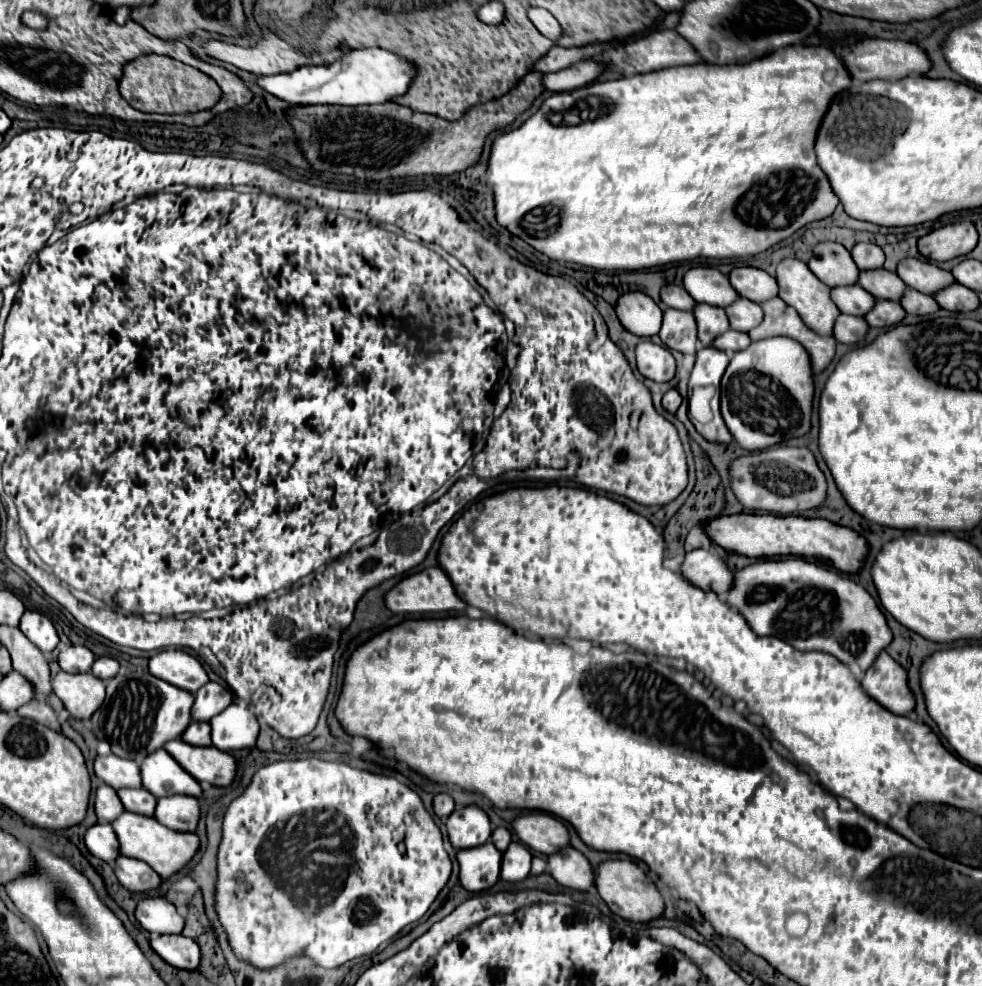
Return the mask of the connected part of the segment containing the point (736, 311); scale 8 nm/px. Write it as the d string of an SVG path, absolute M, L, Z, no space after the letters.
M740 297L738 301L734 301L728 309L728 319L730 319L730 327L734 331L742 331L742 333L748 333L750 329L758 327L760 321L764 319L764 313L762 313L762 307L758 303L752 303L744 297Z

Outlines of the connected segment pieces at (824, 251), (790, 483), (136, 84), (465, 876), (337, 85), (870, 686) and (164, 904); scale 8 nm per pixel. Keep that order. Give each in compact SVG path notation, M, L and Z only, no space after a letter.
M820 243L814 249L814 257L810 259L808 267L828 287L856 285L860 275L850 251L838 243Z
M774 447L746 457L738 457L730 465L732 491L746 509L768 511L774 515L796 515L816 509L826 501L826 477L814 455L806 447Z
M158 54L143 55L126 64L120 93L134 109L146 113L196 113L212 109L220 99L220 87L212 77Z
M488 841L474 849L458 851L460 863L460 883L464 889L476 893L490 889L500 877L502 853Z
M360 49L350 51L336 63L318 65L318 67L300 67L290 73L260 77L258 83L264 91L298 105L372 105L372 103L386 103L390 97L404 95L410 81L414 77L414 65L406 59L396 57L390 51L382 49Z
M882 651L874 665L866 671L862 687L894 715L908 715L916 707L914 693L908 687L908 671L900 663L892 661L886 651Z
M142 899L136 909L140 925L156 935L178 935L184 929L184 917L178 915L176 907L166 899Z

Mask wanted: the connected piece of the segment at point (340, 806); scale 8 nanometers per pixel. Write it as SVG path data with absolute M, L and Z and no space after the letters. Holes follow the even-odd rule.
M298 759L298 761L278 761L278 763L270 763L262 767L254 775L248 789L230 803L224 815L222 829L224 829L224 835L218 849L220 875L218 875L218 885L216 885L216 909L218 909L224 929L228 931L228 939L236 955L262 969L270 969L278 965L284 957L296 951L304 951L308 957L312 957L312 961L316 961L316 965L322 965L322 967L340 967L350 959L374 953L384 941L390 941L394 935L398 935L400 929L404 929L408 923L418 921L428 911L428 907L432 905L440 889L446 885L452 871L448 853L444 851L444 845L442 845L442 833L432 821L432 817L428 815L428 811L424 809L420 797L412 789L408 789L404 783L396 781L394 777L374 775L374 773L354 769L338 761ZM314 897L316 897L316 903L312 905L314 909L310 909L308 901Z

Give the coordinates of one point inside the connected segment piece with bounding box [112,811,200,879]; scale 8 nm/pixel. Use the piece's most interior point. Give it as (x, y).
(167, 852)

